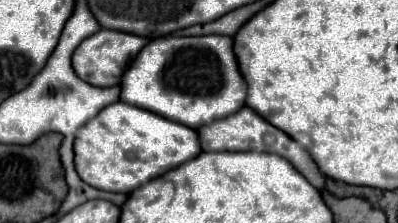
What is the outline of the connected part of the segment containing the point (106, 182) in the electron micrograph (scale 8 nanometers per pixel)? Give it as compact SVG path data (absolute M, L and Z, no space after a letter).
M117 101L99 111L87 127L79 129L75 141L75 169L85 183L97 189L131 193L143 183L165 175L171 167L179 167L179 163L195 159L199 153L199 133L195 129L163 119L147 109Z

